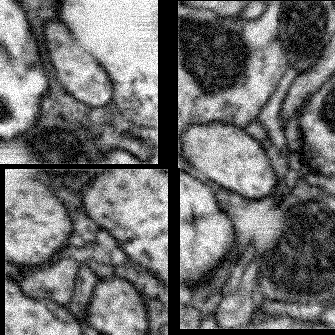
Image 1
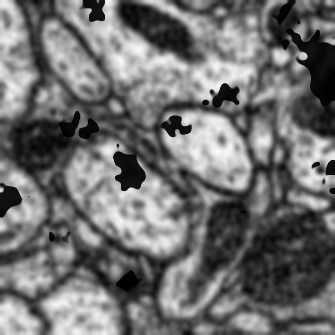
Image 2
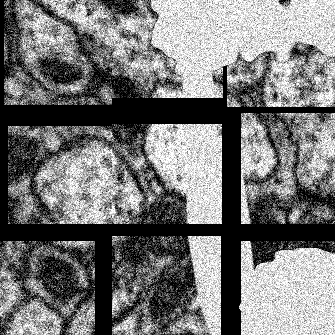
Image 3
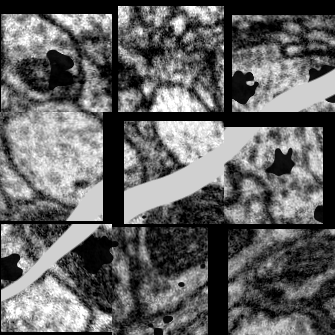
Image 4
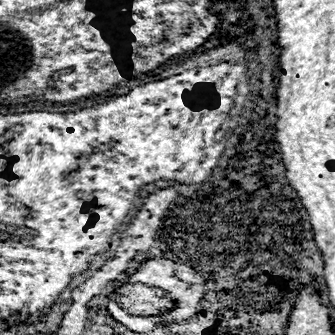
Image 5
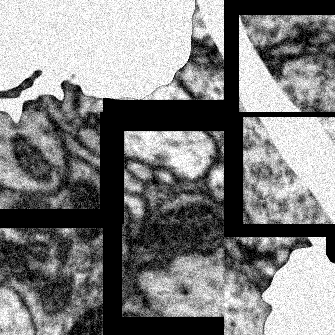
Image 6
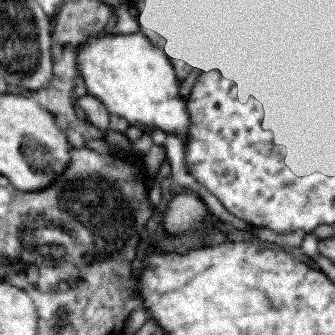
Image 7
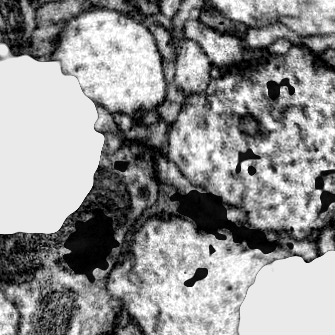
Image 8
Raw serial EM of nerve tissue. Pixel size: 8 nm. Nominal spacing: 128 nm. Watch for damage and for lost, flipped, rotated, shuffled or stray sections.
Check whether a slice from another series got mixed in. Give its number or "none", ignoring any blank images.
5

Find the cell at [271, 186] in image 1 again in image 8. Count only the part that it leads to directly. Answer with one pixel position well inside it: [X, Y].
[100, 56]

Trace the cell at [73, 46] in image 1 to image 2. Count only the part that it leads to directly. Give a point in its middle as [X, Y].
[64, 53]

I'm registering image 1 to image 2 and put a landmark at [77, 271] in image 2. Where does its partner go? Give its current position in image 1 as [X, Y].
[88, 272]

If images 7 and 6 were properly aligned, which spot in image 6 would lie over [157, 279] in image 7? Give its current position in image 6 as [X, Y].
[136, 264]

